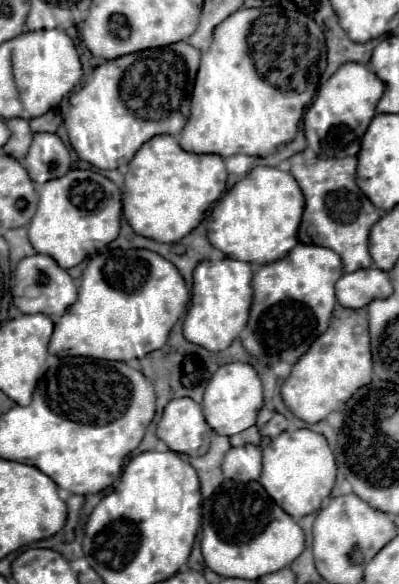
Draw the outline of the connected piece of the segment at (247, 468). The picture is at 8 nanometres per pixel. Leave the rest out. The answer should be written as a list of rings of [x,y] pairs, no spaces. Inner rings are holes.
[[[252,444],[230,448],[228,454],[224,456],[222,472],[228,480],[252,482],[258,480],[260,470],[262,470],[262,452]]]

